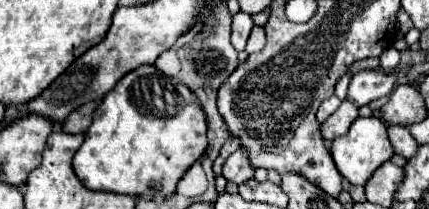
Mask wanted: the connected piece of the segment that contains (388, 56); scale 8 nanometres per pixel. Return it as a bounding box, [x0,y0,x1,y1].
[381,46,401,68]

